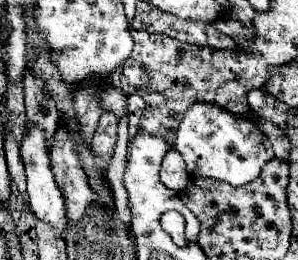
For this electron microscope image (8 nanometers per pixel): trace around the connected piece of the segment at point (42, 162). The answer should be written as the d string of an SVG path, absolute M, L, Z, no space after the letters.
M39 126L25 130L25 138L23 138L23 144L21 144L21 158L23 158L25 174L27 174L29 208L33 210L37 220L43 220L53 228L53 234L57 238L63 238L65 236L65 226L67 226L65 202L63 202L61 190L55 186L55 176L53 176L53 170L51 170L51 162L49 162L49 156L45 152L45 136L43 136L43 130Z

